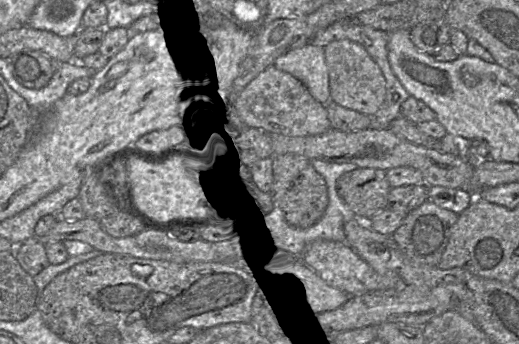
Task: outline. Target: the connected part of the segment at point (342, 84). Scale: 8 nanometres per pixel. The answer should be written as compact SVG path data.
M344 39L330 42L324 48L324 54L329 73L330 100L368 116L374 115L385 102L386 81L367 51L360 44Z

